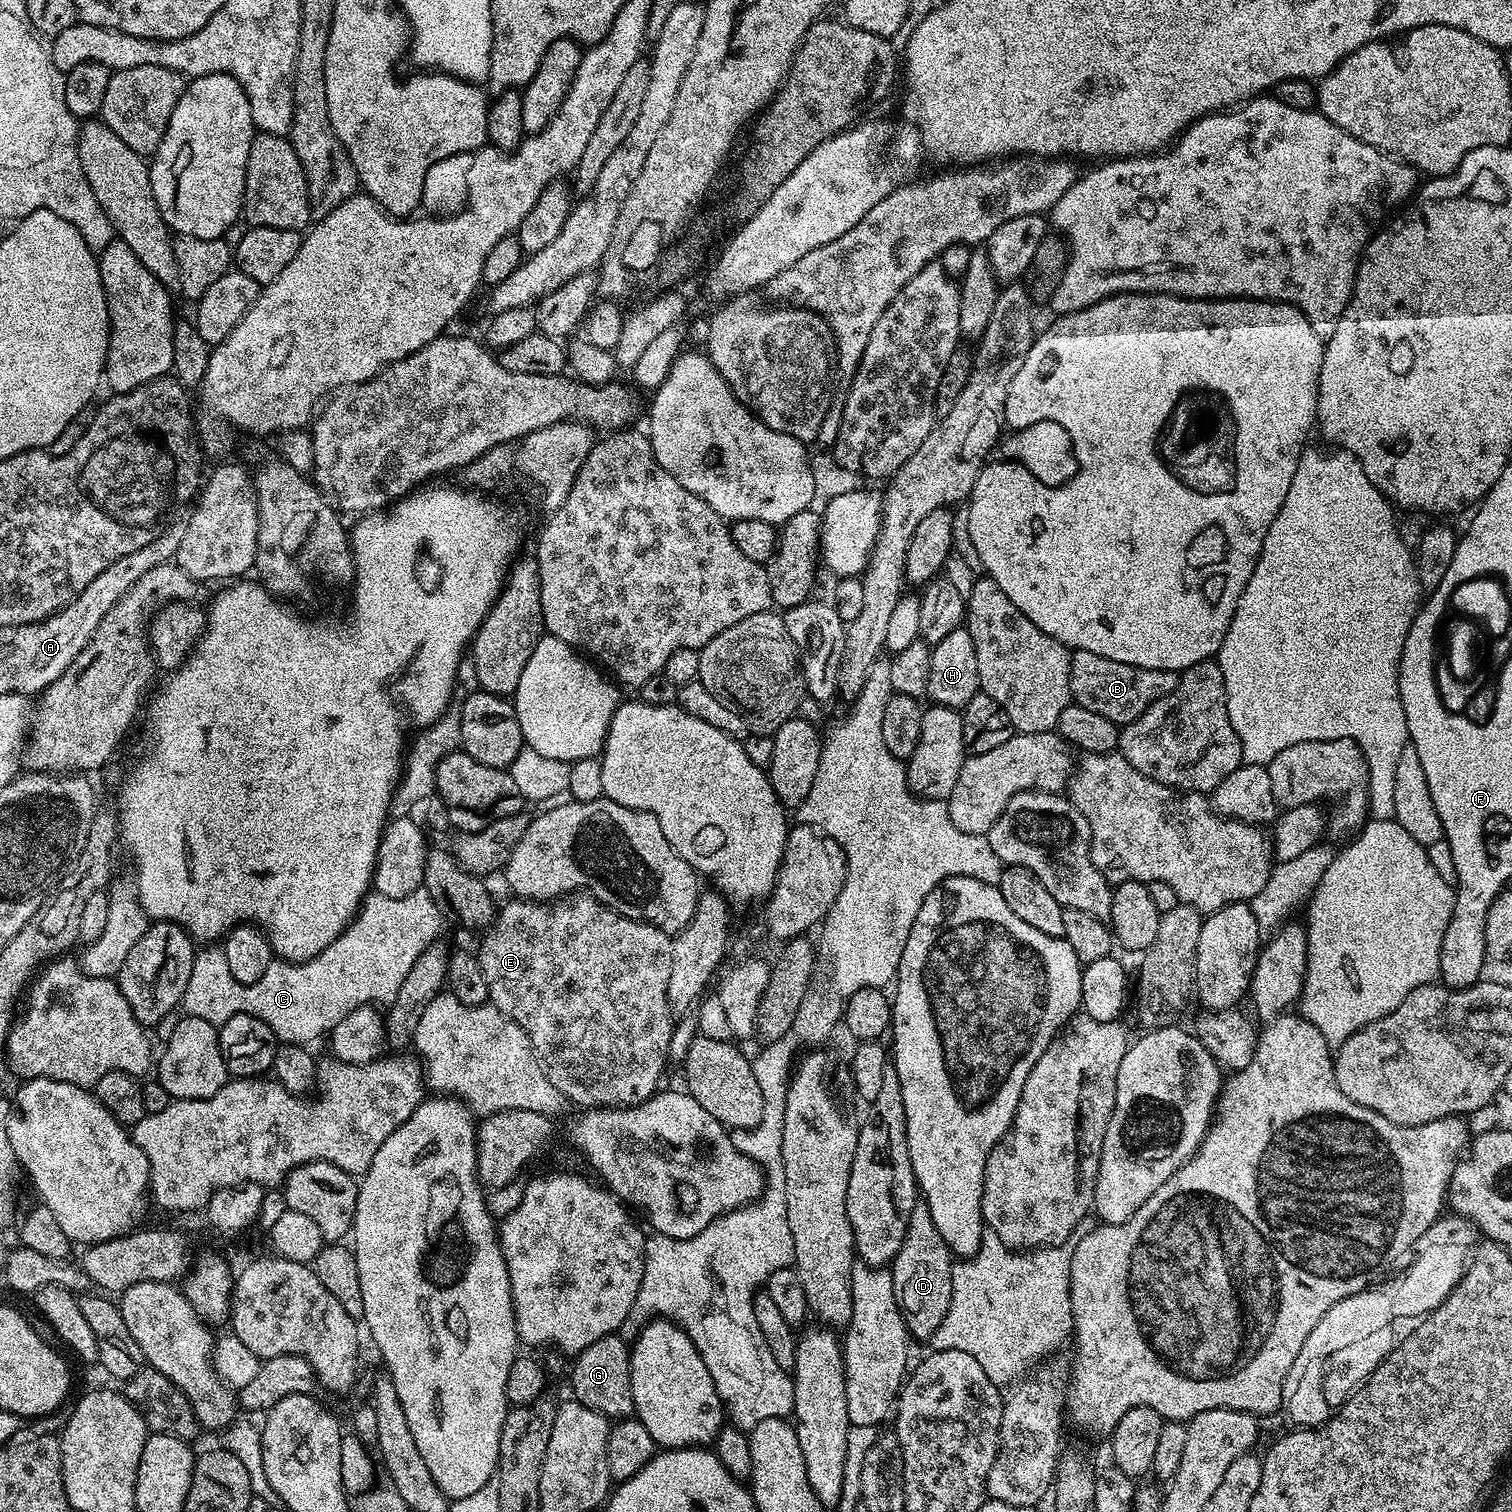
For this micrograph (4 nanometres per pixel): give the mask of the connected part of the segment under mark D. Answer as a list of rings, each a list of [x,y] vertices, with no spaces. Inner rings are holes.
[[[918,1202],[910,1211],[909,1224],[901,1248],[890,1263],[894,1298],[900,1307],[904,1325],[913,1341],[931,1341],[934,1330],[946,1318],[952,1297],[952,1266],[954,1257],[946,1246],[946,1238],[938,1234],[927,1204]]]

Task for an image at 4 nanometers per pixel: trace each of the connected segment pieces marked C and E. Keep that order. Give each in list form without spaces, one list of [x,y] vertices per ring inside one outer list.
[[[423,886],[418,890],[414,890],[414,894],[406,894],[406,898],[386,898],[380,892],[375,890],[369,891],[368,895],[364,897],[360,909],[357,910],[355,918],[345,926],[342,934],[338,934],[338,938],[334,938],[334,942],[330,942],[330,946],[326,946],[326,950],[322,950],[320,954],[309,960],[301,960],[299,962],[279,958],[273,959],[272,964],[266,966],[266,974],[262,974],[262,978],[258,978],[258,982],[254,982],[253,984],[238,982],[234,978],[234,974],[230,974],[230,966],[226,966],[226,954],[224,953],[223,947],[205,947],[208,949],[202,952],[202,958],[197,958],[192,964],[190,982],[186,986],[182,1001],[183,1011],[187,1015],[193,1016],[194,1018],[202,1018],[206,1022],[217,1026],[224,1024],[226,1018],[234,1018],[234,1014],[250,1014],[254,1018],[266,1022],[270,1026],[272,1033],[276,1035],[277,1041],[285,1044],[311,1045],[310,1042],[315,1036],[322,1035],[321,1037],[323,1037],[325,1034],[331,1033],[336,1023],[342,1018],[346,1018],[346,1014],[350,1014],[350,1010],[358,1010],[364,1004],[371,1004],[373,1006],[387,1006],[391,1004],[392,999],[398,994],[398,989],[402,987],[402,982],[406,978],[406,974],[410,974],[410,966],[414,966],[414,962],[418,962],[418,954],[422,954],[422,950],[426,950],[426,946],[430,946],[441,935],[440,916],[442,916],[442,909],[436,905],[434,898],[430,898],[430,894]]]
[[[568,894],[551,902],[512,898],[509,904],[501,903],[494,923],[481,936],[484,937],[480,940],[480,952],[477,951],[475,957],[482,966],[482,974],[486,977],[490,1004],[506,1018],[512,1019],[529,1036],[546,1078],[561,1091],[565,1101],[572,1103],[573,1100],[582,1110],[632,1108],[656,1095],[661,1087],[660,1075],[664,1072],[664,1063],[669,1063],[670,1060],[668,1047],[674,1027],[674,1013],[668,1004],[666,994],[666,986],[670,984],[670,958],[672,957],[672,936],[669,933],[658,930],[658,926],[653,924],[631,920],[629,916],[621,916],[613,908],[598,903],[593,896]]]

